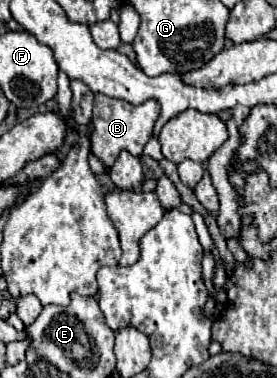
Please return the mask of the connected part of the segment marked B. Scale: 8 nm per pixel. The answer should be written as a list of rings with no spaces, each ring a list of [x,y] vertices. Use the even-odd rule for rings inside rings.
[[[96,95],[94,99],[94,133],[92,133],[92,153],[104,163],[104,167],[112,167],[118,153],[126,149],[134,157],[142,155],[142,149],[146,141],[152,137],[152,127],[158,119],[160,107],[156,105],[156,99],[148,99],[142,105],[130,105],[126,101],[108,97],[108,95]]]

